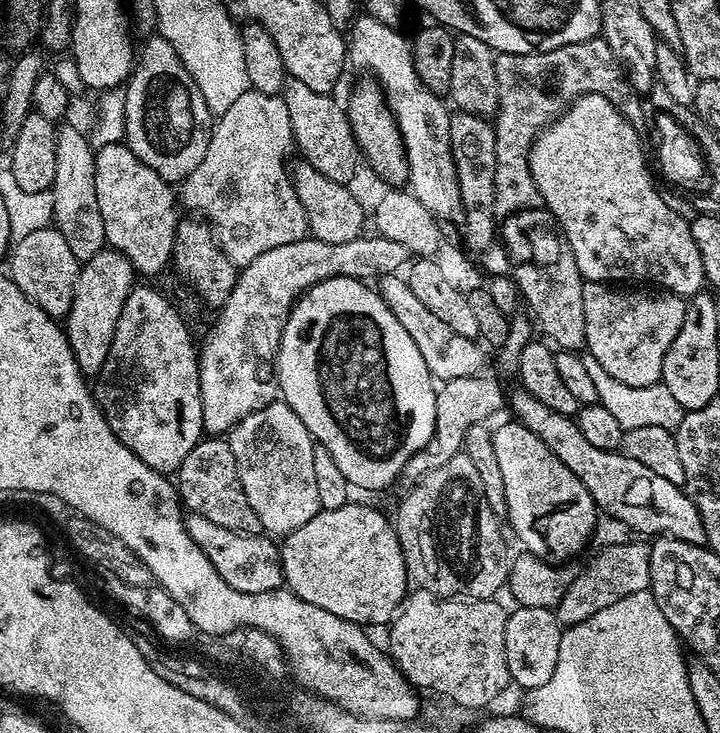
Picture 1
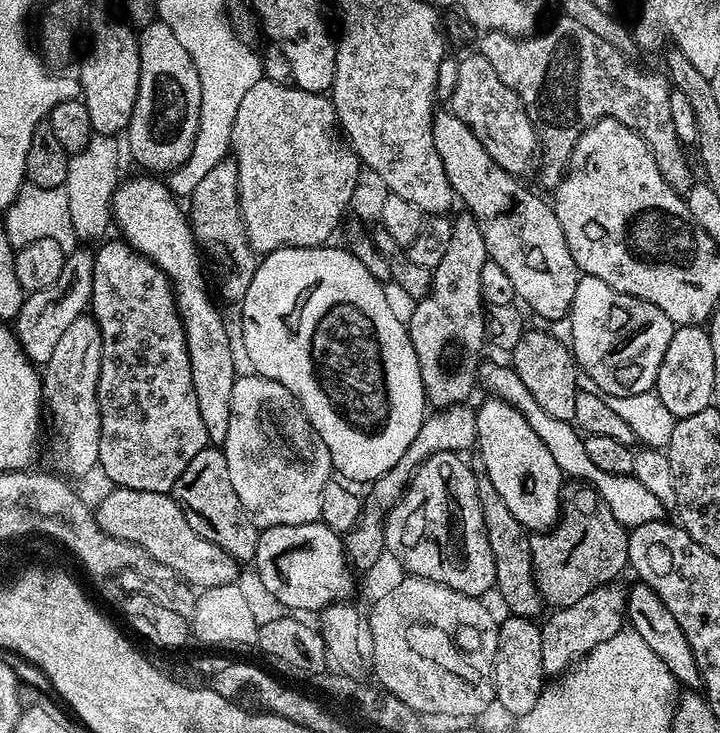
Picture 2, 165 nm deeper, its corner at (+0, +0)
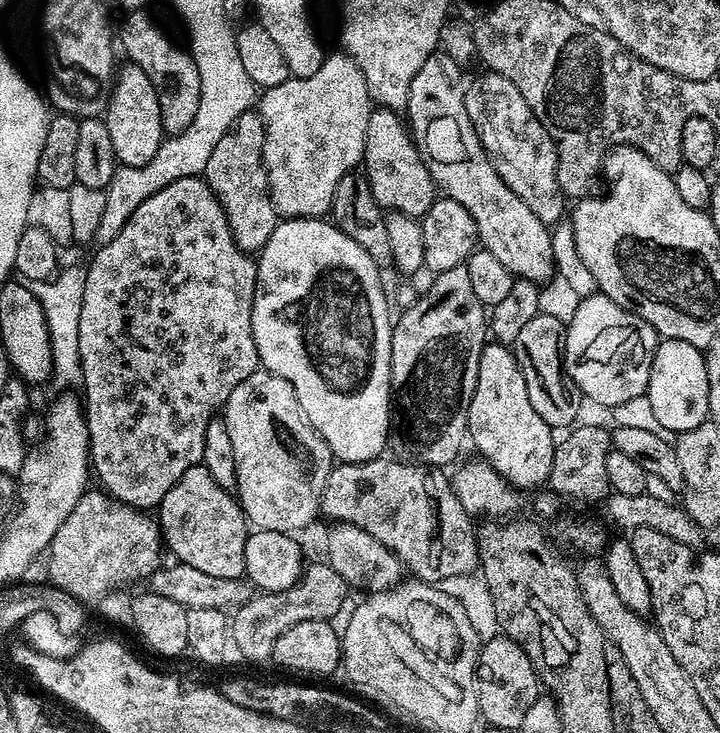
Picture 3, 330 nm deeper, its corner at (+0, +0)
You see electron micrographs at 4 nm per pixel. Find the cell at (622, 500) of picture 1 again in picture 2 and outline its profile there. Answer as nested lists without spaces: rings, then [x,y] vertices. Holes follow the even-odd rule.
[[[481,363],[478,380],[481,385],[485,384],[492,391],[489,393],[495,399],[504,400],[510,406],[514,406],[514,410],[518,410],[522,414],[522,418],[526,418],[526,422],[530,422],[530,430],[534,430],[534,434],[538,434],[542,446],[546,446],[546,450],[550,450],[554,462],[558,462],[560,471],[564,473],[565,477],[576,482],[587,482],[594,490],[598,490],[598,494],[602,494],[602,502],[606,502],[606,506],[610,506],[614,518],[618,518],[618,522],[625,528],[631,530],[646,522],[665,519],[665,501],[660,496],[655,496],[653,492],[646,490],[646,486],[642,486],[642,482],[638,482],[635,474],[623,476],[622,474],[606,474],[606,470],[598,470],[598,466],[594,466],[594,462],[590,462],[590,457],[586,454],[584,436],[569,421],[546,414],[546,410],[542,410],[542,406],[538,406],[538,402],[534,402],[534,394],[530,394],[530,390],[526,390],[522,378],[518,378],[518,374],[507,363]]]

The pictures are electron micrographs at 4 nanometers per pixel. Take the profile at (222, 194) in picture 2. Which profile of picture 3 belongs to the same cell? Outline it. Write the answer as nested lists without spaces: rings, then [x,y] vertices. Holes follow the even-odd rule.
[[[249,110],[235,118],[211,151],[202,178],[218,198],[226,214],[230,234],[234,234],[234,242],[238,242],[243,252],[259,253],[266,242],[270,242],[270,234],[274,234],[278,223],[278,213],[268,193],[264,169],[264,123],[259,111]]]

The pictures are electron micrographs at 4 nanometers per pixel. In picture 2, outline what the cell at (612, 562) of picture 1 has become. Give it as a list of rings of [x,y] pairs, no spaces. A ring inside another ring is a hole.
[[[619,583],[603,584],[598,590],[586,594],[586,598],[574,602],[574,606],[557,608],[548,621],[540,624],[542,634],[542,666],[549,677],[556,678],[581,660],[598,642],[614,638],[626,620],[626,592]]]

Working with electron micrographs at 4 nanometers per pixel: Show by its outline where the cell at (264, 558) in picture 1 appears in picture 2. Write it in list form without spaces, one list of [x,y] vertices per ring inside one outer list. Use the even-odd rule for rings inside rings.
[[[117,487],[108,491],[112,492],[106,493],[100,505],[94,508],[96,521],[103,532],[134,546],[142,546],[150,558],[169,568],[179,579],[187,580],[197,590],[237,583],[241,565],[230,554],[226,554],[222,546],[206,542],[202,534],[193,530],[190,522],[186,522],[175,495]]]

